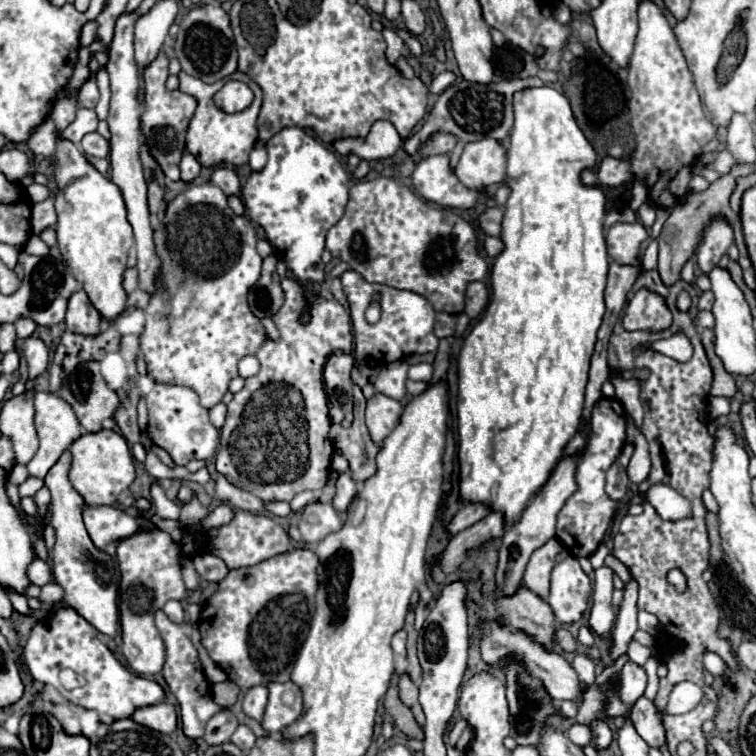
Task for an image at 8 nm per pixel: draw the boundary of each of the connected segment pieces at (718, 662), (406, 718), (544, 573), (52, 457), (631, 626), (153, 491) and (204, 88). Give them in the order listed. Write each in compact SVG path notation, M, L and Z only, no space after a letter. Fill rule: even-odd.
M706 653L706 657L704 657L704 665L706 665L706 669L708 669L712 675L716 675L716 677L722 677L722 675L726 673L724 661L722 661L716 653Z
M390 685L386 695L384 695L384 709L388 711L388 715L392 717L394 725L406 733L408 737L412 739L424 739L424 733L420 729L420 725L414 721L414 715L412 711L400 701L398 697L398 687L396 685Z
M550 539L544 547L534 551L524 573L524 585L542 599L550 595L550 571L556 565L556 555L562 551L562 545L556 539Z
M36 393L34 399L36 405L36 431L38 431L38 439L40 439L40 447L36 451L36 455L32 457L32 461L28 463L28 473L32 477L44 477L50 467L58 461L58 457L62 455L64 449L68 449L80 435L80 423L72 411L72 407L56 393Z
M632 579L624 587L624 601L620 605L618 619L616 619L616 625L614 625L614 631L612 631L610 659L616 659L616 657L620 657L622 653L628 651L628 643L630 643L634 631L638 629L638 623L636 623L636 613L638 613L636 599L638 599L638 585Z
M152 483L150 485L150 497L152 497L152 505L154 505L154 509L156 509L156 513L160 517L176 519L176 521L180 519L180 505L170 501L170 499L166 499L164 489L162 489L160 483Z
M180 71L180 91L192 95L198 101L196 113L190 121L188 133L186 133L186 151L190 151L190 155L198 155L198 163L202 163L202 167L216 167L216 165L246 165L248 163L248 155L258 139L257 118L262 105L262 89L244 73L236 71L234 75L228 75L226 79L220 79L218 83L204 83L192 75L186 75L184 71ZM232 79L240 79L244 81L252 91L254 91L254 101L250 107L246 107L244 111L240 111L240 115L228 115L222 109L216 107L214 103L214 95L218 93L218 87L222 87L224 83L232 81Z

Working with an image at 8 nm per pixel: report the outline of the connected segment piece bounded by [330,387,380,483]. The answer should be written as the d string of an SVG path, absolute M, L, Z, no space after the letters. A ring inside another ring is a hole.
M354 387L354 421L348 429L342 425L330 427L330 439L334 447L342 451L342 455L350 463L350 471L354 481L362 483L376 473L376 453L380 451L378 445L372 443L370 433L364 423L364 407L366 399L360 387Z

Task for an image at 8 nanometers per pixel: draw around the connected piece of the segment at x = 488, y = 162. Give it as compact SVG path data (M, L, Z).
M496 139L468 143L456 165L458 179L472 189L506 181L506 149Z

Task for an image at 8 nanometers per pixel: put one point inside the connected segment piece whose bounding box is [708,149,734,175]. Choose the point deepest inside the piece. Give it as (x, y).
(725, 160)

